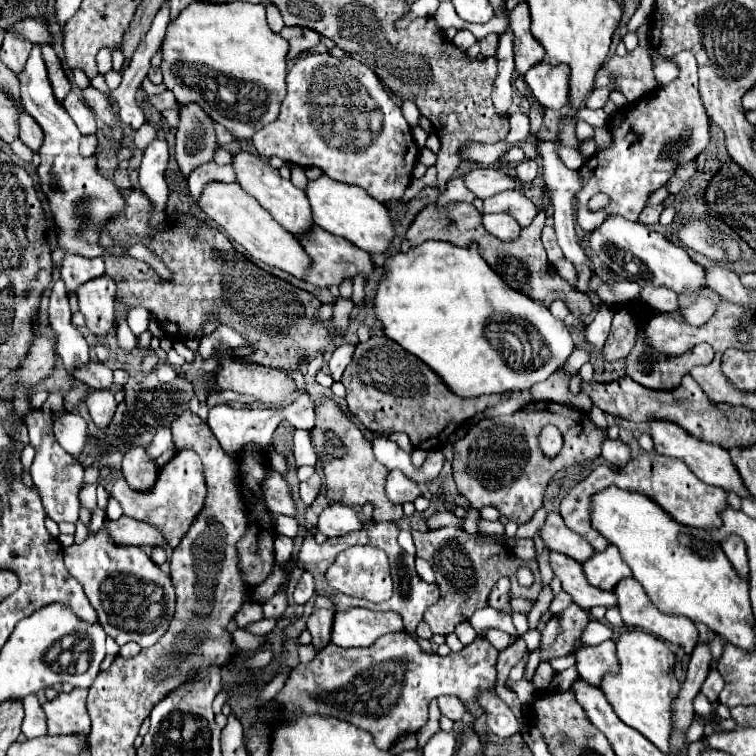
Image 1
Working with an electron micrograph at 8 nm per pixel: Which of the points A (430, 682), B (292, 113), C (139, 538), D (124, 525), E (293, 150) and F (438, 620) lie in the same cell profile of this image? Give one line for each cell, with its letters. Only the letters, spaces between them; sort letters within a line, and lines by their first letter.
A
B E
C D
F

